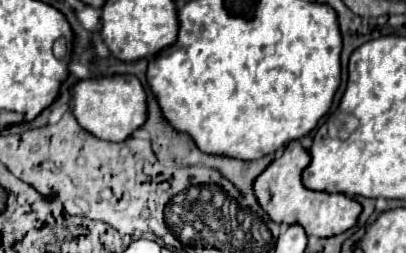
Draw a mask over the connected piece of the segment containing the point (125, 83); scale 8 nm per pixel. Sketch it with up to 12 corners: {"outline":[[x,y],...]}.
{"outline":[[129,74],[81,80],[73,114],[97,138],[125,142],[147,120]]}

